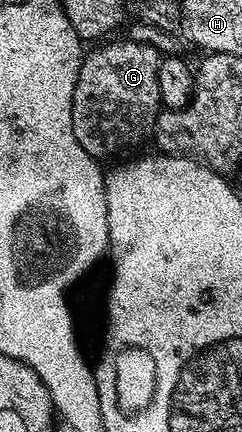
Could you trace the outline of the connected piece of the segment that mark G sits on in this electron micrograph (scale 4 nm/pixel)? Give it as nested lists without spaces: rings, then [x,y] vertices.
[[[126,39],[102,45],[82,58],[71,104],[73,135],[77,135],[77,143],[81,143],[84,151],[96,159],[123,153],[146,137],[148,140],[161,112],[157,87],[159,50]]]

